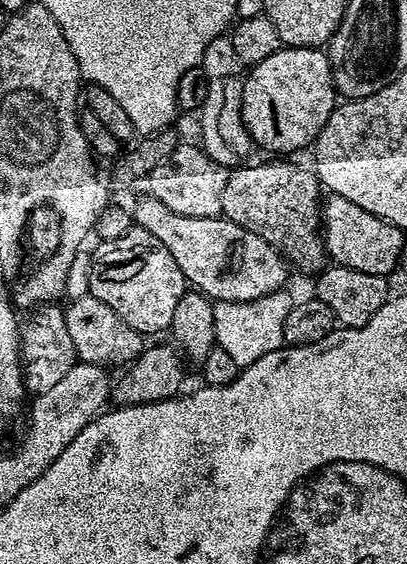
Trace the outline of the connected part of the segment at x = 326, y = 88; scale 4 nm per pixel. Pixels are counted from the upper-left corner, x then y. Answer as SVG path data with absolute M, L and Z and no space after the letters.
M293 46L266 56L247 71L242 88L242 120L257 147L265 146L276 156L292 156L303 146L311 147L326 120L336 111L338 95L327 53L311 46Z

